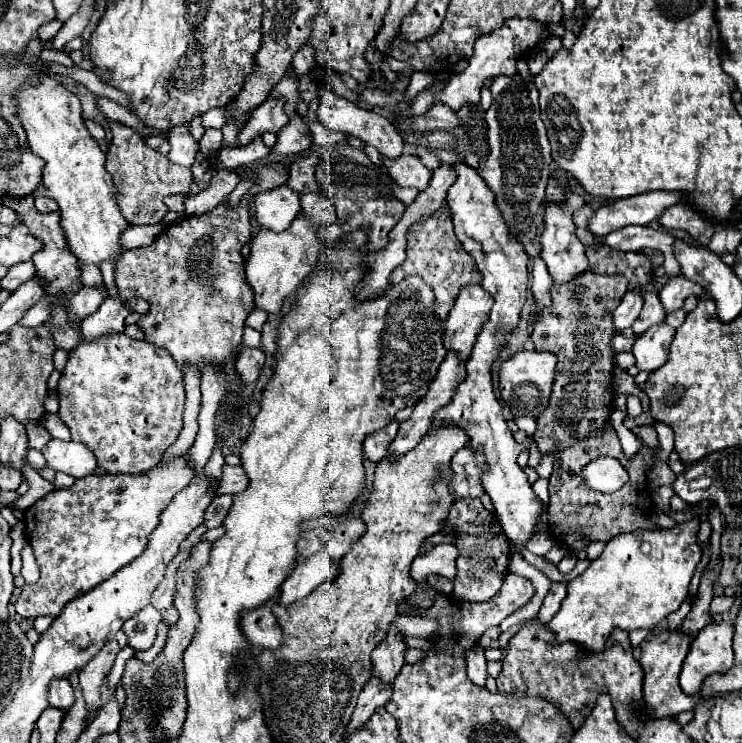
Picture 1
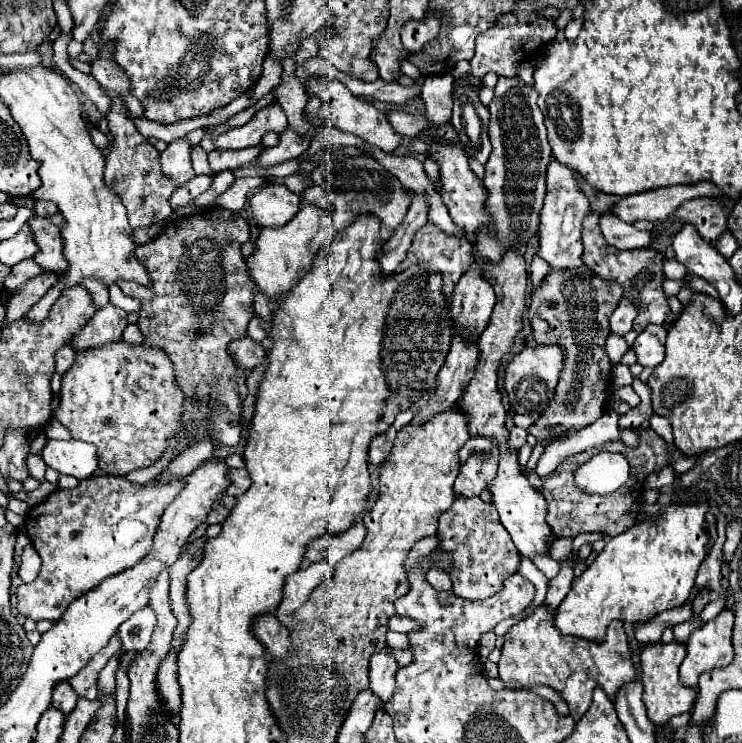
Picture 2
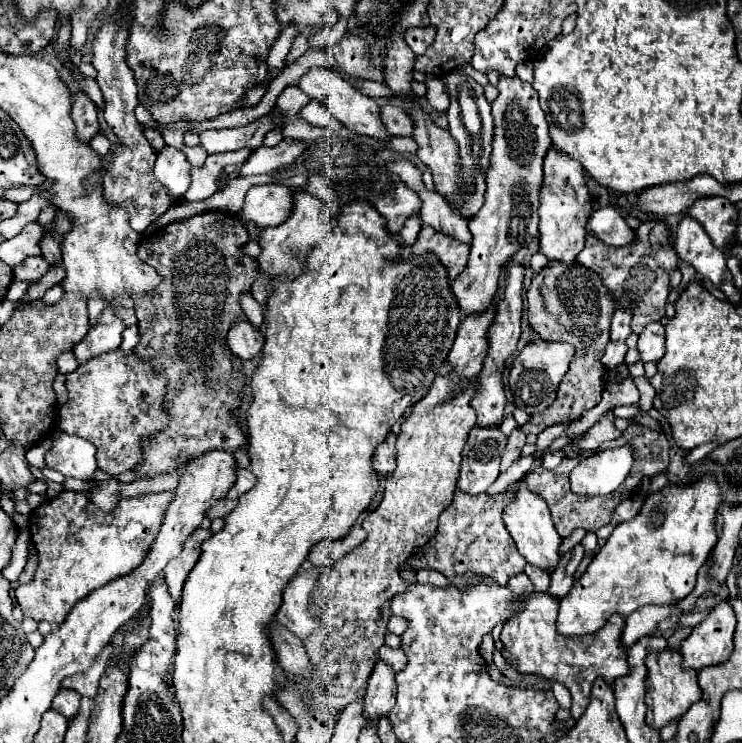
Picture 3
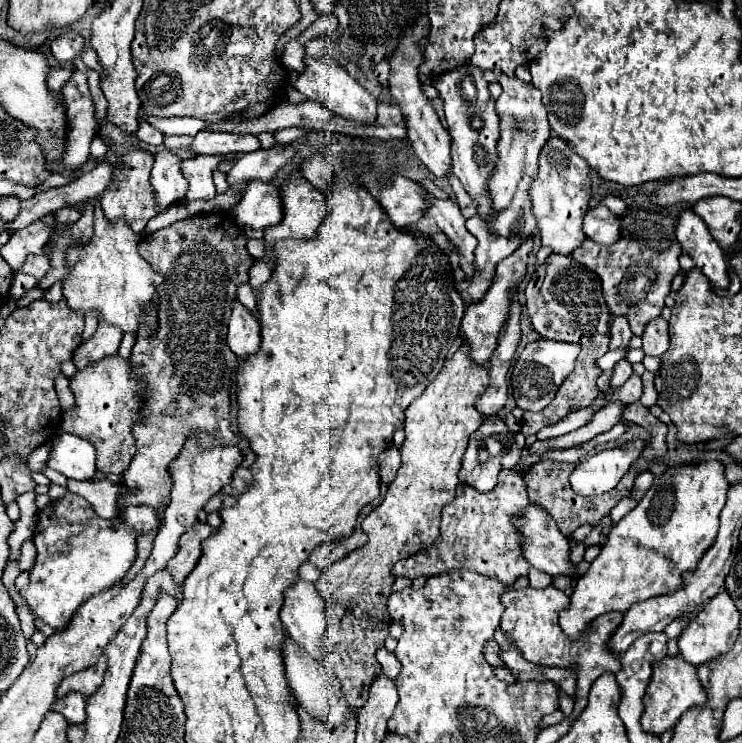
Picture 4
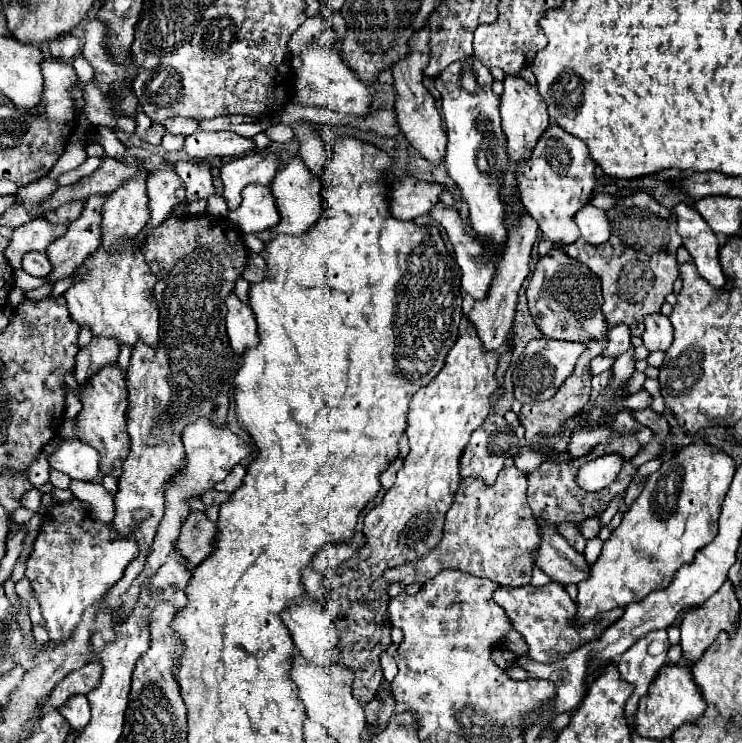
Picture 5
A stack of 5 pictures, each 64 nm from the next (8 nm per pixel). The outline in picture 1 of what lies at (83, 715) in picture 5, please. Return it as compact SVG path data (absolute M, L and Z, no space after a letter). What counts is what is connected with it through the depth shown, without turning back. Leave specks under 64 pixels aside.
M64 678L50 682L48 702L50 702L50 706L54 706L54 708L68 710L68 708L74 704L74 692L72 692L70 682L64 680Z

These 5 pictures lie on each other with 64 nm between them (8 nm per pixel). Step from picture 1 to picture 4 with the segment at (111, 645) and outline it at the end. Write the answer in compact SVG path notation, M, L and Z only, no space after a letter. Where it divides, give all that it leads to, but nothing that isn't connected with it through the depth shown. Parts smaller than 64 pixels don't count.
M102 654L98 658L98 662L82 672L76 672L72 676L66 676L62 680L62 684L58 686L58 698L66 696L70 690L76 690L76 692L82 692L84 696L92 696L98 686L102 686L102 676L104 676L104 670L106 670L106 656Z

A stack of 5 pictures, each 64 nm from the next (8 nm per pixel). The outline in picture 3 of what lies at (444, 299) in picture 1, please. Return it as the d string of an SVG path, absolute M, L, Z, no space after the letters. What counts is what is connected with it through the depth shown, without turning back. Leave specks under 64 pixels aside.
M422 226L420 234L418 234L418 240L414 242L414 246L408 250L410 256L418 256L418 254L432 254L440 260L442 266L446 266L448 270L448 278L450 282L458 278L458 274L466 268L466 262L468 262L468 254L470 254L470 246L460 242L460 240L454 240L454 238L448 238L446 234L434 230L432 226Z

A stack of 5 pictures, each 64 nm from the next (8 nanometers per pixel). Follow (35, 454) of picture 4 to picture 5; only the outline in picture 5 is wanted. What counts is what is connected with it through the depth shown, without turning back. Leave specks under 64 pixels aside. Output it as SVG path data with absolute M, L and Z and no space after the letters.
M44 450L40 452L40 456L34 460L34 464L30 466L30 482L34 482L34 486L42 486L48 482L48 472L50 472L50 466L48 466L48 460L44 456Z

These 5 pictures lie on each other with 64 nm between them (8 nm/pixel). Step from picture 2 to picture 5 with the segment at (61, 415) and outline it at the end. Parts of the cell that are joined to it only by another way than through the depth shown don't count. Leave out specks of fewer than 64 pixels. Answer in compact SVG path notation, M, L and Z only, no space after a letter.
M118 364L104 366L98 374L90 376L86 384L78 384L78 398L82 410L74 418L76 434L82 442L94 446L100 454L100 470L114 478L120 478L122 464L130 452L130 436L126 432L126 410L128 410L128 384L126 374Z

